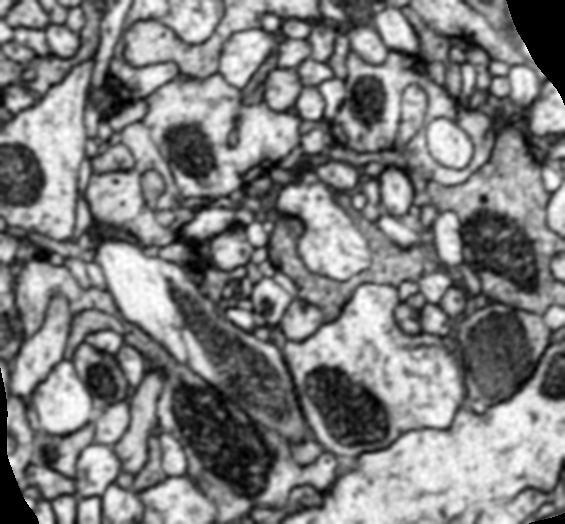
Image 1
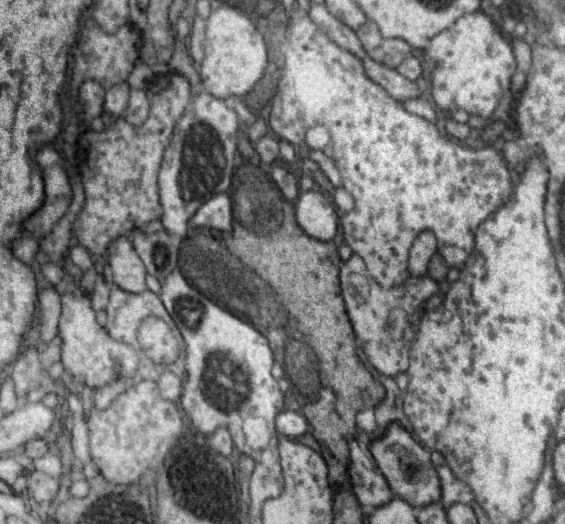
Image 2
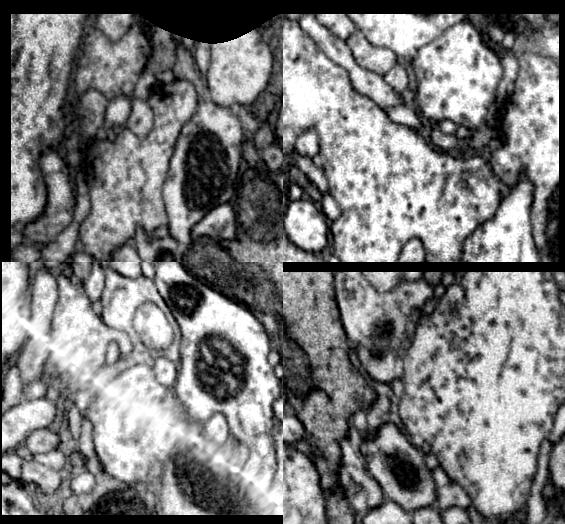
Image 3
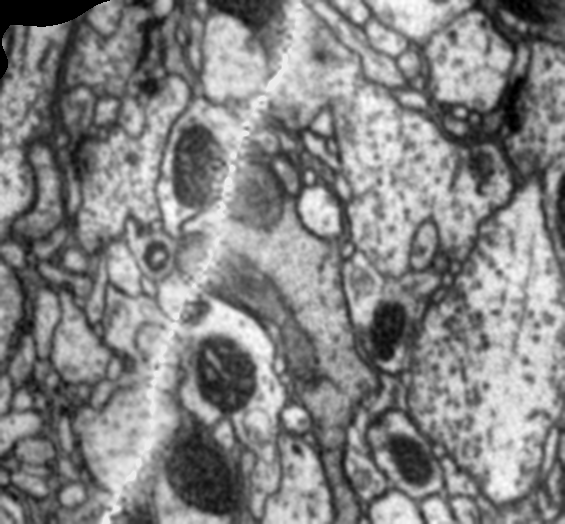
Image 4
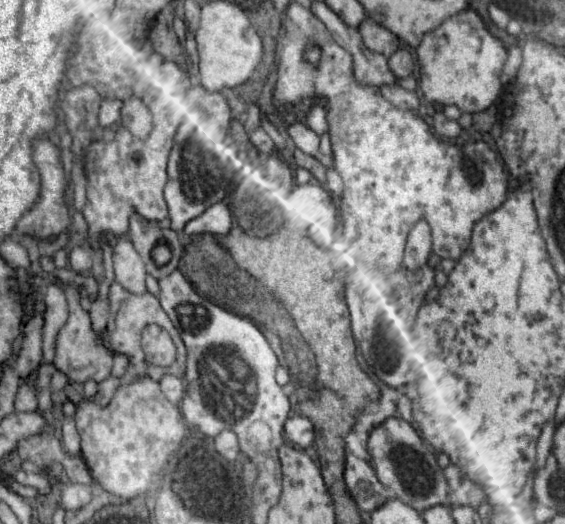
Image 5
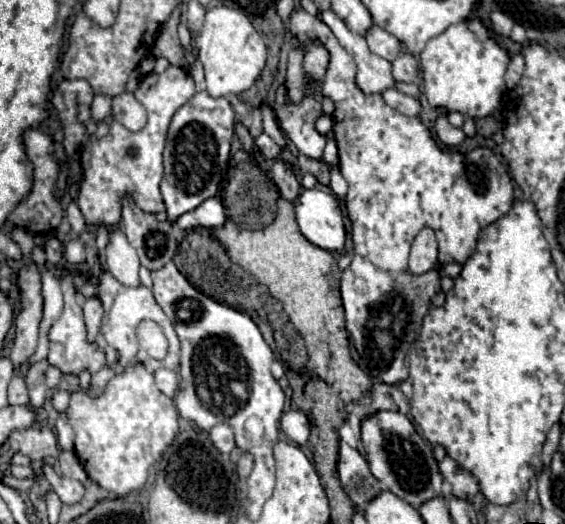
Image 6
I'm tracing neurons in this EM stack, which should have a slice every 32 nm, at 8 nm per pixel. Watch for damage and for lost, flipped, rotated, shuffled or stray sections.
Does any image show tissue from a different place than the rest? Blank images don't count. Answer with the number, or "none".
1

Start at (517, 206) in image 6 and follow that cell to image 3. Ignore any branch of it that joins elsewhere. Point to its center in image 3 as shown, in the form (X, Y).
(487, 371)

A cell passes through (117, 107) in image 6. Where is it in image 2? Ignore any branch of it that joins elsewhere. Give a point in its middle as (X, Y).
(139, 109)

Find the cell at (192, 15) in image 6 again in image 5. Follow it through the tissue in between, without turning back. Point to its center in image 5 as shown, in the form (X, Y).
(192, 9)

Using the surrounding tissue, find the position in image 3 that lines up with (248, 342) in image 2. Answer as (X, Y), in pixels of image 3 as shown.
(244, 328)

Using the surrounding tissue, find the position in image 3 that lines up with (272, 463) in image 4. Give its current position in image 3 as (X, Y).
(266, 456)

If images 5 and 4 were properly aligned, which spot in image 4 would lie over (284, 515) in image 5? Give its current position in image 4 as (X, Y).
(281, 503)

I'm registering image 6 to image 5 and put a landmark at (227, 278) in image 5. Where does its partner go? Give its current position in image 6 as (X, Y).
(222, 272)

